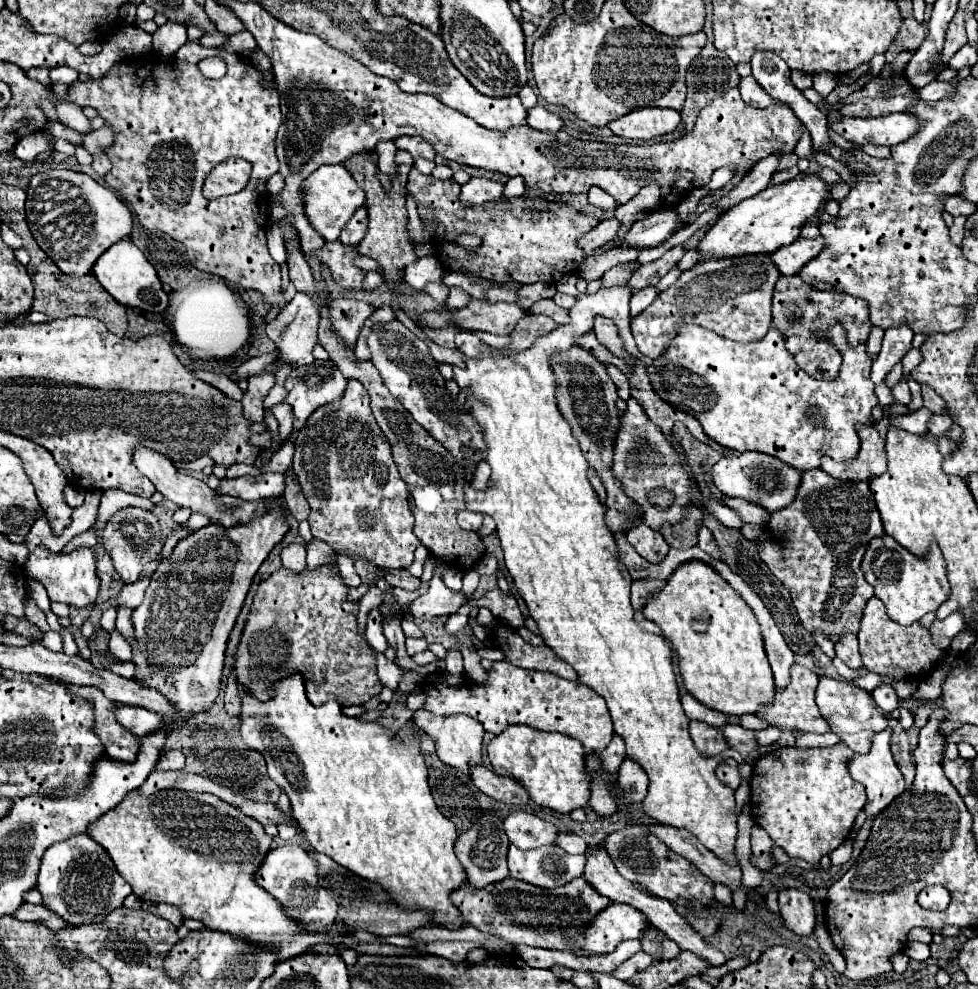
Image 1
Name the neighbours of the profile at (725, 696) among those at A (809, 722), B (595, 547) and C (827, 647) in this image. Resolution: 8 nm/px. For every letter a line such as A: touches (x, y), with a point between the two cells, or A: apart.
A: touches (769, 702)
B: touches (668, 642)
C: apart

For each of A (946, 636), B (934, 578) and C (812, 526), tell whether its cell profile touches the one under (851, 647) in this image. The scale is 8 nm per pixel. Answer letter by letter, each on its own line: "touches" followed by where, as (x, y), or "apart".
A: apart
B: apart
C: touches (842, 633)

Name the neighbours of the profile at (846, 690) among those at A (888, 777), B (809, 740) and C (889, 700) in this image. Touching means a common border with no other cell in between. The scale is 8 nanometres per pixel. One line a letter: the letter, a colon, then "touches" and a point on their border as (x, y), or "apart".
A: touches (870, 741)
B: touches (835, 735)
C: touches (878, 705)

